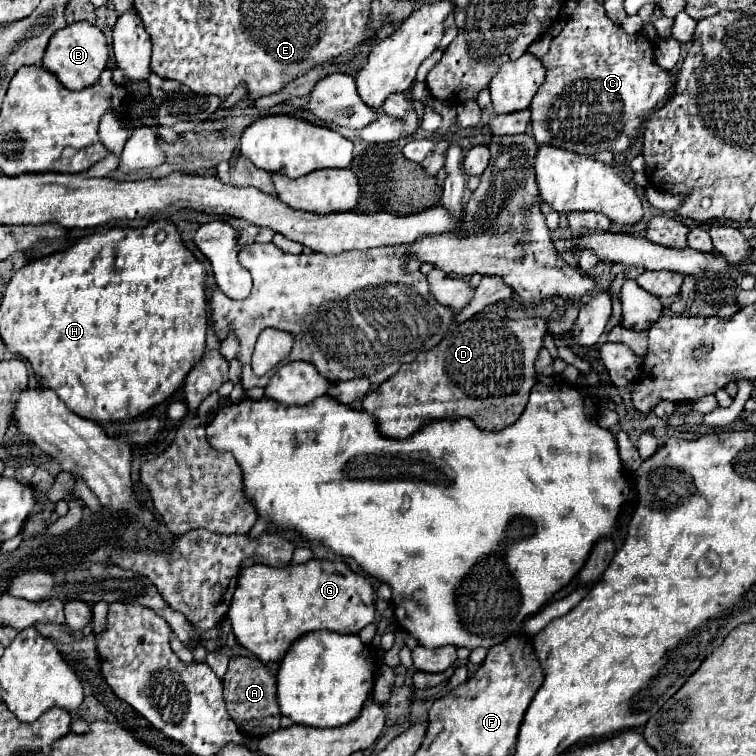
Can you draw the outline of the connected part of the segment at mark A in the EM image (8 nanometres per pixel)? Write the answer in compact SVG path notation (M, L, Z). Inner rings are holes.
M231 657L229 669L223 677L223 697L227 703L229 717L237 723L243 735L261 739L279 729L281 711L275 699L275 679L273 671L263 665L257 657Z

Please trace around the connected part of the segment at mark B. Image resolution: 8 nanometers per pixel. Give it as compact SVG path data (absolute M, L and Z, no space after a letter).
M79 21L59 29L49 39L49 45L43 55L43 67L49 69L67 89L79 91L83 87L97 83L101 71L107 65L107 59L109 59L109 45L103 31L95 25L89 25L87 21Z

